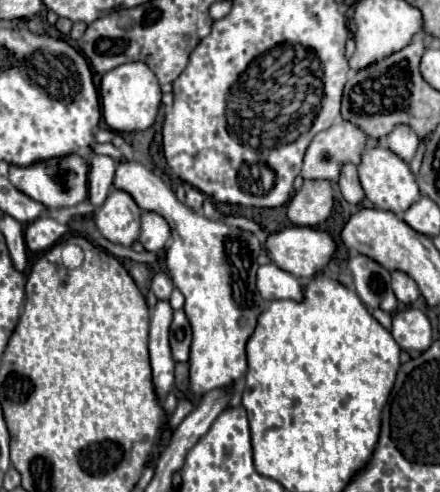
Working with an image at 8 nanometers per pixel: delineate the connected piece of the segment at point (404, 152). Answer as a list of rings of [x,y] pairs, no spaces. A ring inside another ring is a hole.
[[[399,125],[399,127],[395,127],[395,129],[387,135],[387,147],[389,147],[399,159],[403,159],[405,163],[409,163],[409,161],[413,159],[415,151],[417,151],[417,147],[419,147],[419,139],[417,139],[417,135],[415,135],[409,127]]]

